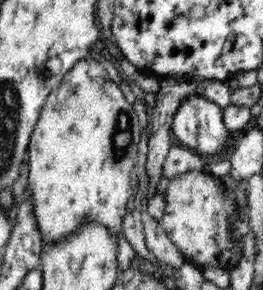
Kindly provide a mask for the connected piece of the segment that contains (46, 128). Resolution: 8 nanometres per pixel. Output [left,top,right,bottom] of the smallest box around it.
[28,57,142,270]

